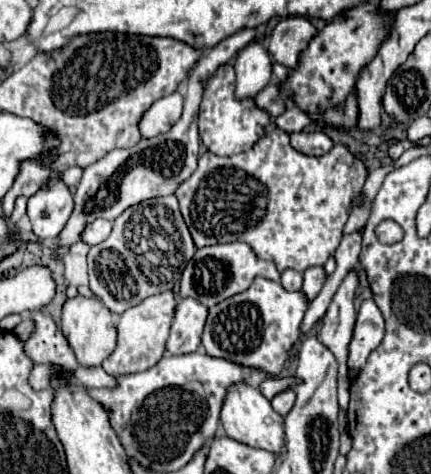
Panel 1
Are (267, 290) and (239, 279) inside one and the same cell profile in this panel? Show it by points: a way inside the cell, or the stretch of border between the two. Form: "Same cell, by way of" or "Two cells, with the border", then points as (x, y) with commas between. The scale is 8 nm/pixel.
Two cells, with the border (222, 301), (237, 295), (237, 293), (246, 291), (251, 286), (253, 279), (256, 279), (258, 276), (280, 282)

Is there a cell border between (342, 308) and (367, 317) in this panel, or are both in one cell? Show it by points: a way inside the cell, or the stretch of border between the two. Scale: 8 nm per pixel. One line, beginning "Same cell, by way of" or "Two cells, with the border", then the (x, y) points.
Two cells, with the border (351, 378), (349, 376), (349, 367), (347, 361), (349, 357), (349, 345), (353, 340), (353, 331), (355, 330), (356, 312)

